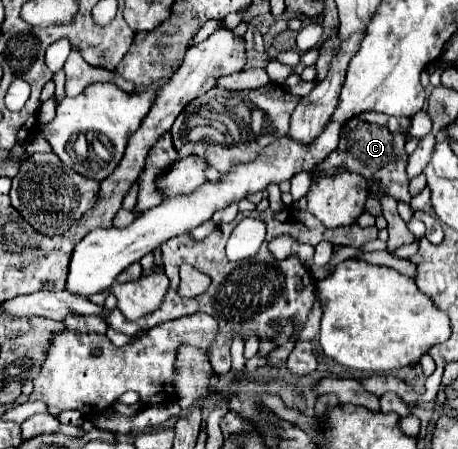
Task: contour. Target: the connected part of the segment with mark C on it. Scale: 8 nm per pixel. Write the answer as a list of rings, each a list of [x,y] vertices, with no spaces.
[[[361,114],[357,116],[357,120],[349,120],[349,124],[345,124],[345,128],[341,130],[341,140],[337,150],[331,152],[329,160],[325,160],[325,164],[317,168],[317,172],[313,174],[345,168],[365,176],[369,184],[379,180],[379,198],[369,196],[365,204],[365,210],[371,212],[373,216],[381,216],[381,192],[389,192],[389,196],[393,196],[395,200],[409,202],[411,194],[409,194],[409,180],[405,172],[409,156],[403,150],[405,140],[401,140],[401,132],[405,132],[405,124],[409,124],[409,118],[389,118],[389,126],[379,126],[371,122],[371,114]]]

